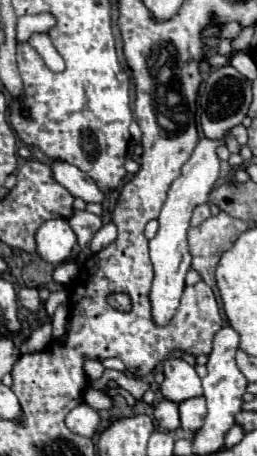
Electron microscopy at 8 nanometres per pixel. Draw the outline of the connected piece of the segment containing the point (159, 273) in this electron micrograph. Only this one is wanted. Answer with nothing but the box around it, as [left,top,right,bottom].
[150,138,226,326]

